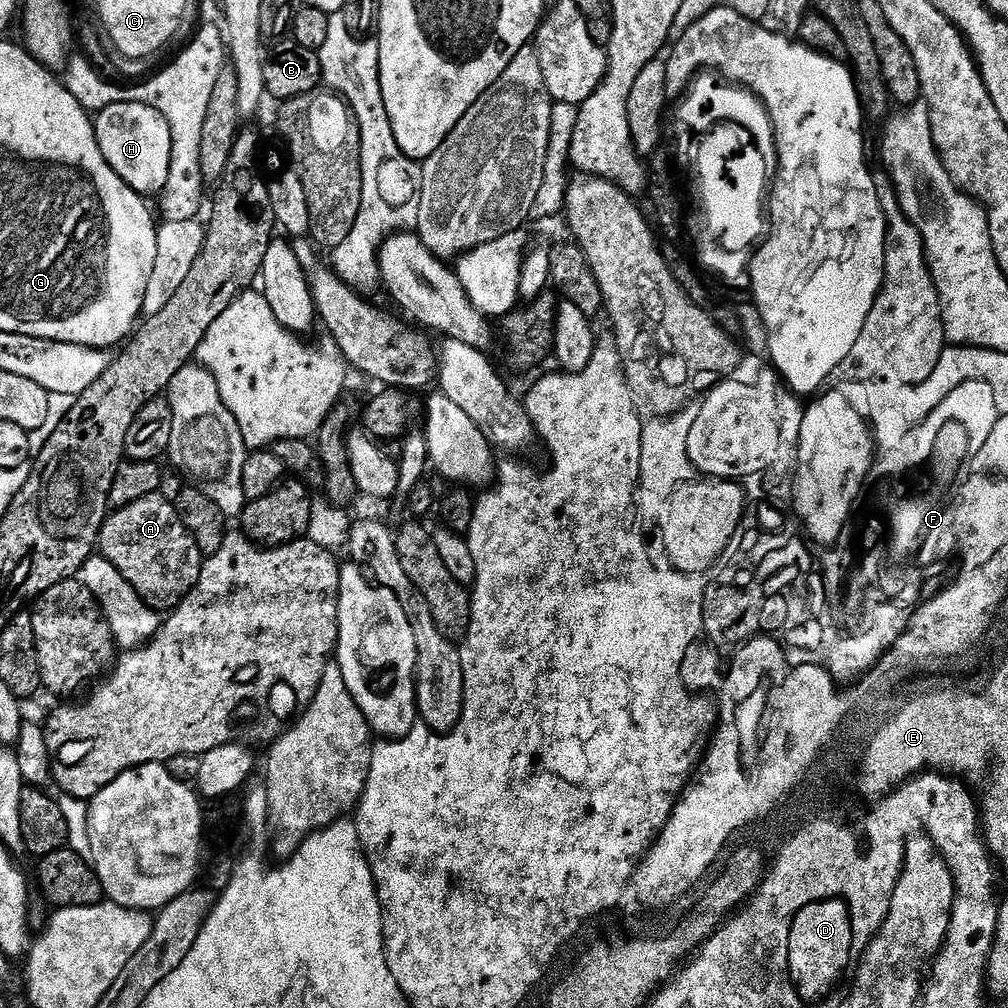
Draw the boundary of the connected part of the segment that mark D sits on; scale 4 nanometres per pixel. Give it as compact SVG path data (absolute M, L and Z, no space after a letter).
M834 899L831 903L825 903L825 902L819 902L815 906L808 908L806 912L803 913L802 919L799 919L796 924L795 928L795 935L792 937L792 974L793 979L797 981L797 989L799 991L799 994L801 998L803 998L805 1001L808 1002L816 1002L820 999L821 995L824 993L829 993L832 990L836 990L839 987L839 982L843 980L851 962L853 965L854 962L854 956L852 960L852 950L854 948L854 941L856 941L856 936L852 932L852 923L850 921L850 912L848 910L848 906L846 905L845 901Z

